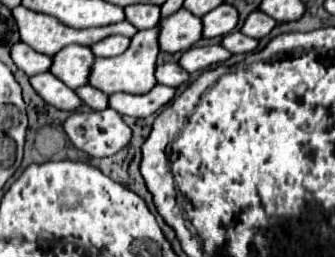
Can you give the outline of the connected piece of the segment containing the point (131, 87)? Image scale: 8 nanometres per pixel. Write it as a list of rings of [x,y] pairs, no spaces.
[[[158,27],[156,29],[144,29],[144,31],[138,31],[132,39],[130,39],[130,47],[122,53],[122,55],[116,55],[116,57],[96,57],[94,63],[92,63],[92,69],[90,69],[90,77],[88,77],[88,83],[96,89],[100,89],[102,93],[106,95],[112,95],[112,93],[134,93],[134,95],[140,95],[140,93],[148,93],[154,85],[156,85],[156,79],[154,79],[154,69],[156,69],[156,57],[158,57],[158,43],[156,43],[156,35],[158,35]]]

